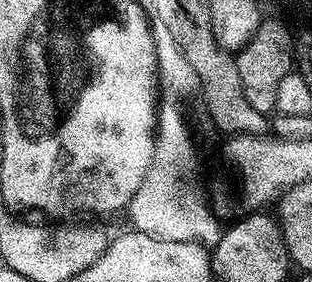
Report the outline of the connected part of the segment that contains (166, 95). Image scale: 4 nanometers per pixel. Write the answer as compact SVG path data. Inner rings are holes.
M163 22L151 25L156 44L159 107L155 131L154 156L144 183L128 207L133 226L139 233L165 242L199 242L213 248L222 239L223 223L210 205L202 186L202 164L180 96L200 92L199 76L188 58L180 52L172 32ZM222 223L222 225L220 224Z

